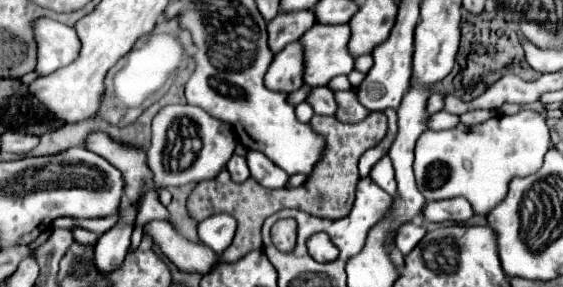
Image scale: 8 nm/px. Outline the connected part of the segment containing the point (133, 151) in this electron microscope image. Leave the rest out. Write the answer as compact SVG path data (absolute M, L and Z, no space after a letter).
M91 132L85 138L85 146L87 150L103 156L123 172L123 180L125 180L123 208L137 206L143 200L145 192L155 188L153 174L147 166L147 156L143 148L119 142L105 132Z

